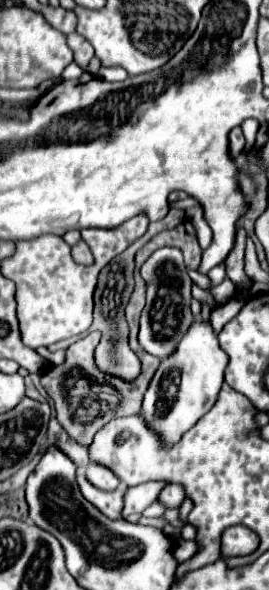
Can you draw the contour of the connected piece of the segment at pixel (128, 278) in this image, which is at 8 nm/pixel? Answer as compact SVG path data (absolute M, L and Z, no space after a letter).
M171 208L166 218L162 218L160 222L150 222L148 232L142 238L134 240L120 256L116 256L116 264L110 262L106 268L102 268L102 272L98 276L98 286L94 290L94 308L98 312L96 312L94 324L90 326L94 330L102 332L102 342L98 346L98 368L100 370L116 374L116 376L120 376L124 380L132 380L132 376L140 374L140 360L128 346L128 324L126 324L126 318L124 318L124 308L126 308L128 298L130 298L132 288L134 288L134 276L132 276L134 274L134 254L136 254L138 248L142 248L158 232L173 229L184 219L185 212L183 210Z

